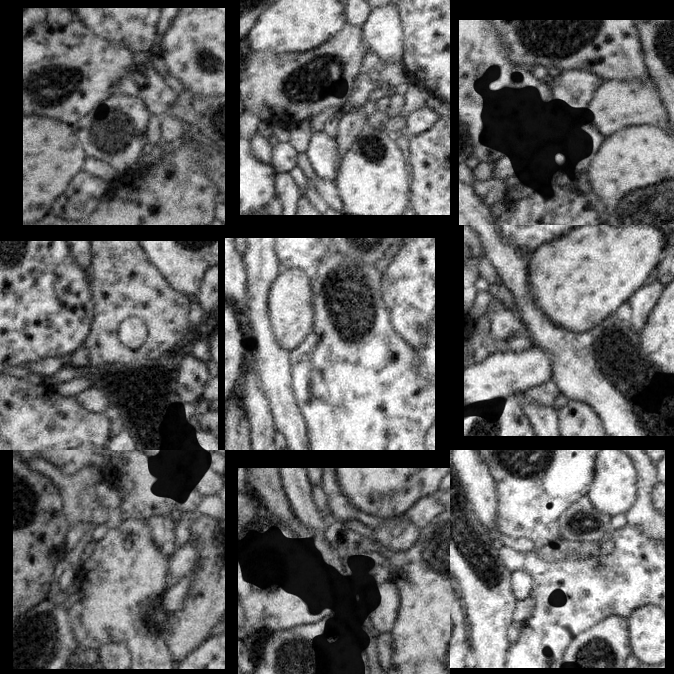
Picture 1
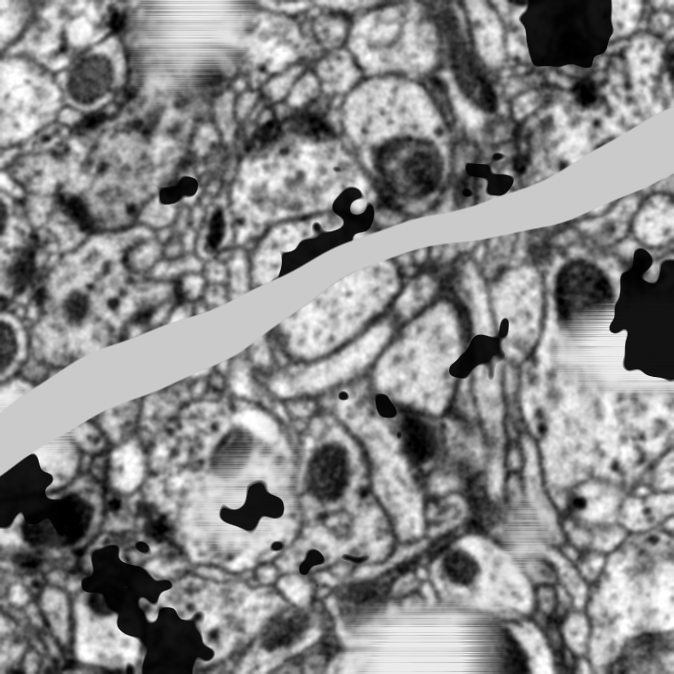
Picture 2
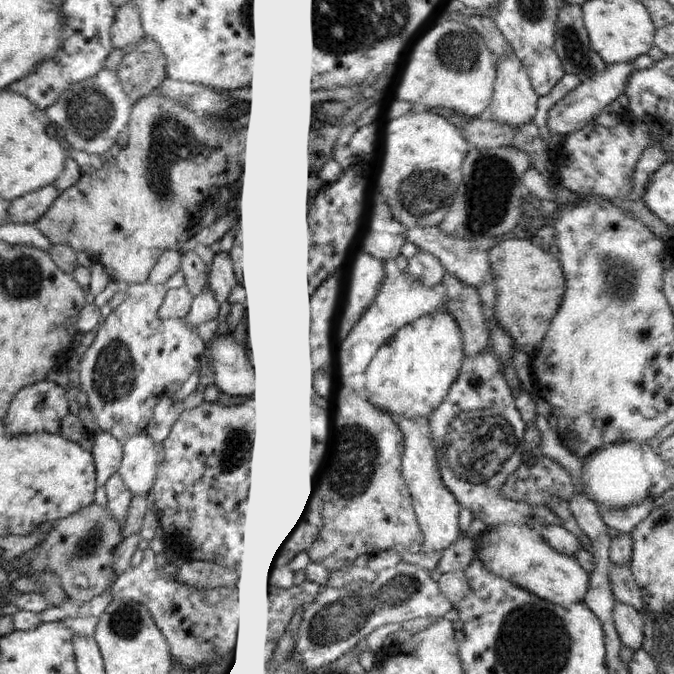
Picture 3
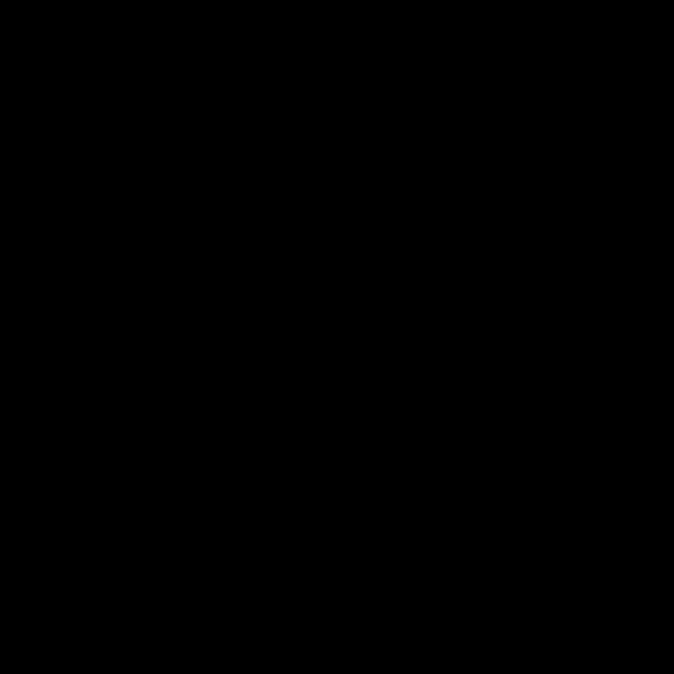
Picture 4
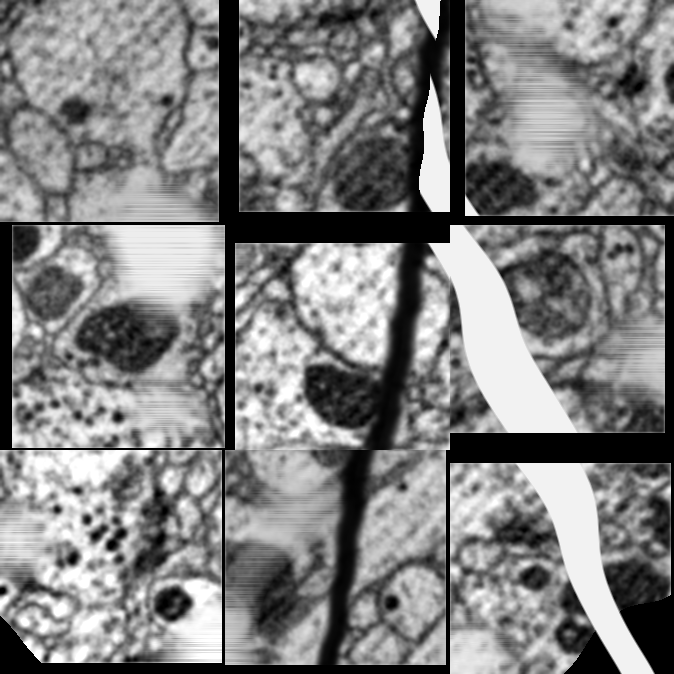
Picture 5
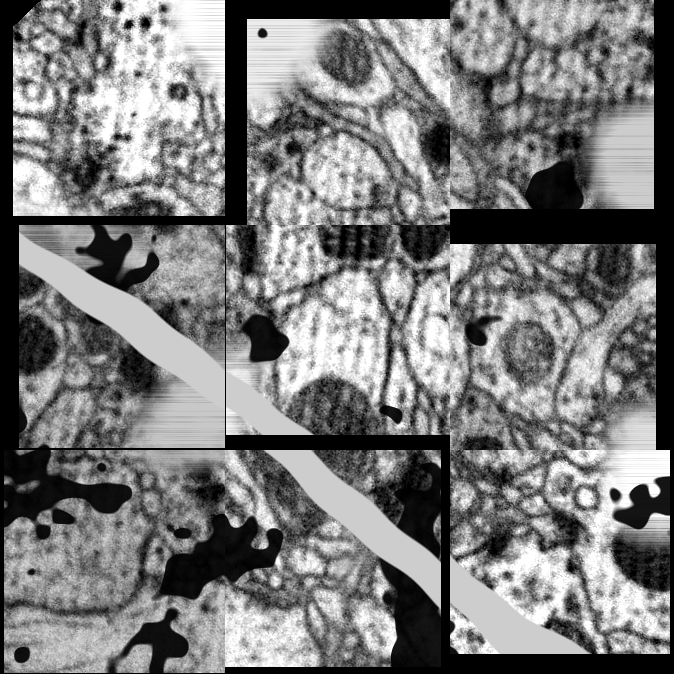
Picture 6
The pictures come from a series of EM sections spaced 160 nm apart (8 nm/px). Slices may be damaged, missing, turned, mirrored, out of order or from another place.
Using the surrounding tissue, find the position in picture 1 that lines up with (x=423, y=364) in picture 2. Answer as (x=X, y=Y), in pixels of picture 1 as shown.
(x=671, y=338)

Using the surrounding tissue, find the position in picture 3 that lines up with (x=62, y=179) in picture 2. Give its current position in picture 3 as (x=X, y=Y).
(x=85, y=237)

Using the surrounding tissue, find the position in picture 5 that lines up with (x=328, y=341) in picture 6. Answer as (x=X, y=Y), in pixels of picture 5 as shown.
(x=350, y=278)

